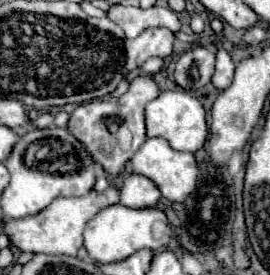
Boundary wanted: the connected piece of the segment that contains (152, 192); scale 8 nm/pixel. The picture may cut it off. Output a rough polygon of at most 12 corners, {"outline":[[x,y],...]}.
{"outline":[[130,173],[120,187],[126,207],[154,207],[158,187],[144,175]]}

